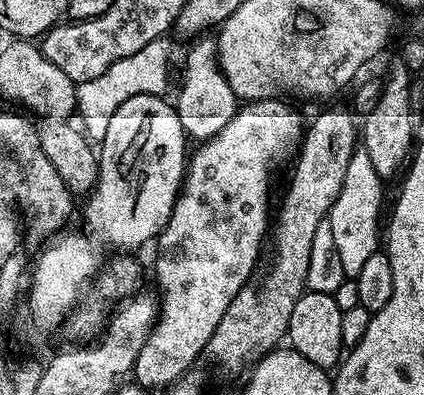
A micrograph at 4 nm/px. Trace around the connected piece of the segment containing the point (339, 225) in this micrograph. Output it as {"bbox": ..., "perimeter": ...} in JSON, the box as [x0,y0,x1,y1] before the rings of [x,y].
{"bbox":[329,148,384,278],"perimeter":[[[360,148],[357,149],[355,154],[351,156],[350,164],[346,168],[346,175],[345,175],[345,181],[343,182],[342,190],[339,191],[339,196],[336,199],[336,202],[334,206],[331,208],[329,212],[329,220],[332,224],[332,233],[334,237],[334,242],[336,243],[336,248],[338,250],[338,255],[340,256],[340,261],[342,263],[342,270],[344,272],[345,277],[348,278],[355,278],[355,276],[358,274],[358,271],[362,270],[363,263],[367,261],[368,258],[370,258],[370,255],[374,252],[376,252],[379,249],[380,244],[378,244],[378,228],[382,226],[382,220],[380,224],[380,212],[382,210],[382,198],[384,196],[384,192],[382,190],[382,184],[384,184],[383,177],[380,177],[380,175],[377,173],[376,170],[374,170],[374,164],[370,159],[370,156],[366,154],[364,149]]]}

